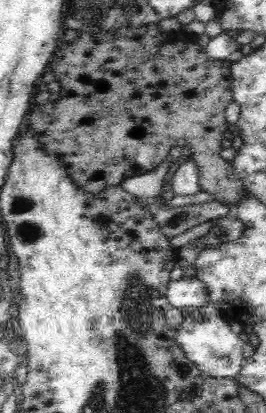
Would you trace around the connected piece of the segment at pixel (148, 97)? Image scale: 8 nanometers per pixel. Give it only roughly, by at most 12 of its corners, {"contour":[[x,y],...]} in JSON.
{"contour":[[158,23],[65,30],[27,130],[92,195],[187,147],[202,191],[233,61]]}

